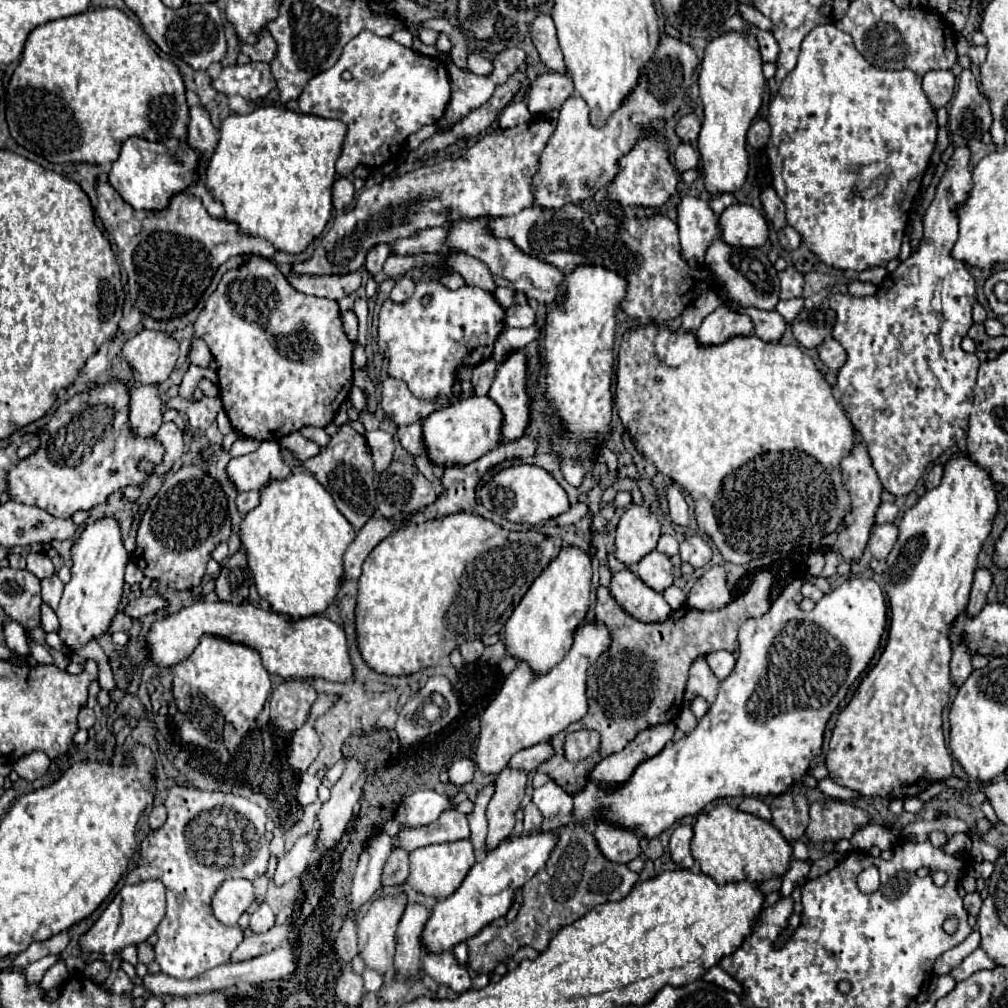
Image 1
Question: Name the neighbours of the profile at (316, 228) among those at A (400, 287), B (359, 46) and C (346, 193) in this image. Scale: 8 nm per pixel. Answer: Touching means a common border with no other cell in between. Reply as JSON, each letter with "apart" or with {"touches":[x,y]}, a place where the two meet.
{"A":"apart","B":{"touches":[342,139]},"C":{"touches":[331,193]}}

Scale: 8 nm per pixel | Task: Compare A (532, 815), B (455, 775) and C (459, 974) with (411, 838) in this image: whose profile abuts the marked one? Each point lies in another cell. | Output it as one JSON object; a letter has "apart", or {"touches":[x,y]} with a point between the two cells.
{"A":"apart","B":"apart","C":"apart"}

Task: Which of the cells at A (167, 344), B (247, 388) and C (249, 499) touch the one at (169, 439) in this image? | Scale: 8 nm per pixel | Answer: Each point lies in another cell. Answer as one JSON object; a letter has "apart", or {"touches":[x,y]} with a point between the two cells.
{"A":"apart","B":"apart","C":"apart"}

